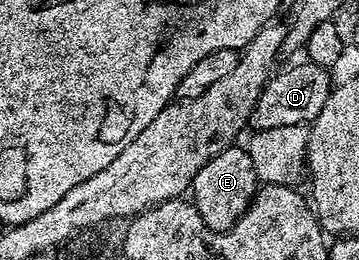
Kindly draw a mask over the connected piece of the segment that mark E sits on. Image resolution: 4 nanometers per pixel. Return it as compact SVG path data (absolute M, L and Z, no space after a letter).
M231 146L199 170L192 187L192 203L200 218L209 228L217 232L227 232L254 200L254 193L260 187L258 175L254 173L252 158L245 147Z

